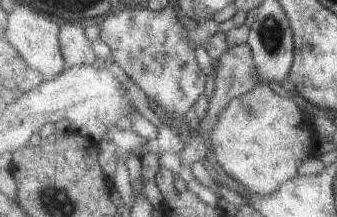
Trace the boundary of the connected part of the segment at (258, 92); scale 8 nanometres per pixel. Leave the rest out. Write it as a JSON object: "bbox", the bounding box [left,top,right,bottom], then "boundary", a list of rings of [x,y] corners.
{"bbox":[210,82,319,197],"boundary":[[[258,82],[251,91],[234,97],[230,105],[223,109],[221,117],[217,119],[211,131],[210,143],[216,154],[216,161],[227,175],[245,185],[249,194],[269,197],[283,183],[295,178],[301,165],[309,157],[315,156],[319,137],[313,130],[310,119],[301,113],[299,105],[289,98],[289,95],[278,95],[267,83]]]}

